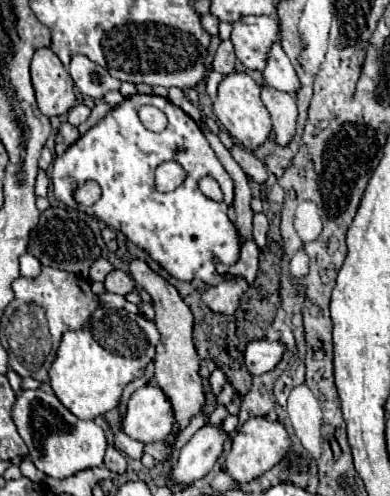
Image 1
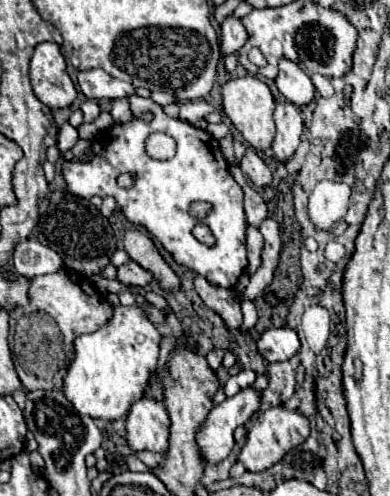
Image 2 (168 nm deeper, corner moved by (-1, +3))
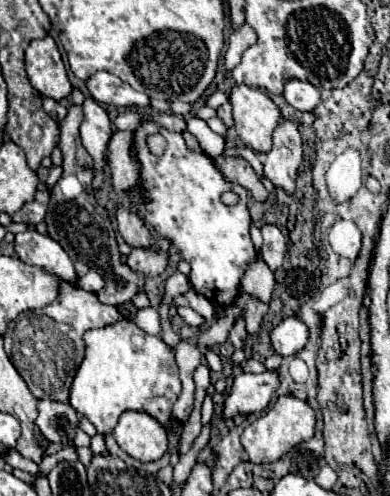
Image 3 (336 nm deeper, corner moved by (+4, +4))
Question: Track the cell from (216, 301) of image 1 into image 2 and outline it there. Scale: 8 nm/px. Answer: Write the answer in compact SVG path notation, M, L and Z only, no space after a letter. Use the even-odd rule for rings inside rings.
M195 275L195 291L199 293L199 297L203 299L203 303L207 307L211 307L215 313L219 313L223 317L223 321L231 329L241 327L241 323L243 323L241 305L235 299L235 293L231 289L211 287L211 283L207 283L207 279L203 279L201 275Z

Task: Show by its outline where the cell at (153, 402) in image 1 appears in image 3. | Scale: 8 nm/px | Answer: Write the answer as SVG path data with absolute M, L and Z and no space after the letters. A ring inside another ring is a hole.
M126 410L112 434L118 446L140 462L160 460L168 450L166 428L146 412Z

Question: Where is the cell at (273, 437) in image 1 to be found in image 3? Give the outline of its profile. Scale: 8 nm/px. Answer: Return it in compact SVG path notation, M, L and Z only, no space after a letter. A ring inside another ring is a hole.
M280 396L264 416L256 418L250 426L244 428L242 446L248 454L248 460L254 464L276 462L290 448L314 436L314 422L316 422L314 410L304 400L296 400L292 396Z

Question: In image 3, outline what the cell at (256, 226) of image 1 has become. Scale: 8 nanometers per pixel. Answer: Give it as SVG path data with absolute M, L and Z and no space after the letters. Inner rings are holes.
M264 224L260 230L264 236L264 244L260 248L262 260L268 264L270 270L276 270L282 266L282 260L286 254L286 240L274 224Z

